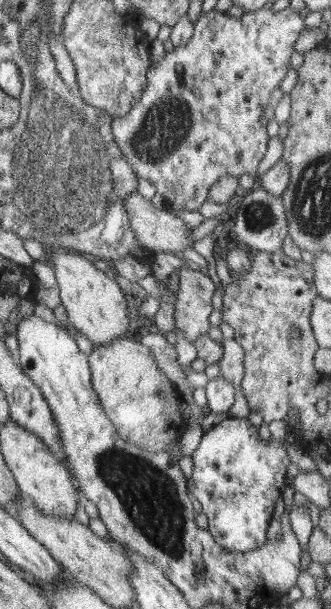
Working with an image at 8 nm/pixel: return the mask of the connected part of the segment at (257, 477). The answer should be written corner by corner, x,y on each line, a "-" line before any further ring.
290,411
283,419
285,436
281,440
263,441
258,437
258,431
247,419
227,417
215,424
209,431
203,433
201,442
190,456
193,462
191,476
186,478
188,494
193,495
202,507
201,513
207,519
207,531
212,535
217,545
233,553
247,553
260,548
266,543
265,531
272,519
273,506
281,491
286,487
285,470
288,467
287,448
291,445
299,447
299,420
296,411

